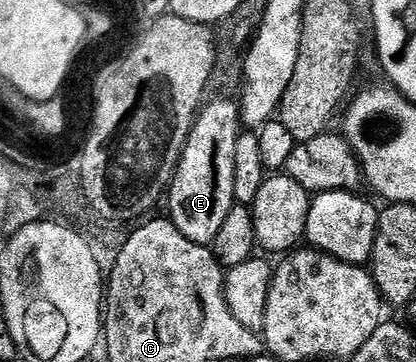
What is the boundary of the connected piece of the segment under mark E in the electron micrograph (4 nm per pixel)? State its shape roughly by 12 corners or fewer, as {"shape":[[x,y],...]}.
{"shape":[[234,98],[200,110],[171,178],[172,223],[214,244],[233,193]]}

